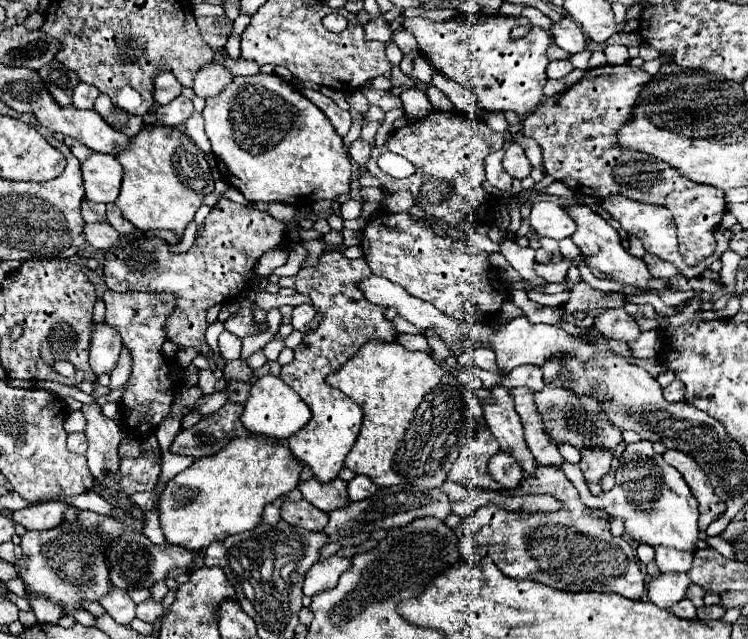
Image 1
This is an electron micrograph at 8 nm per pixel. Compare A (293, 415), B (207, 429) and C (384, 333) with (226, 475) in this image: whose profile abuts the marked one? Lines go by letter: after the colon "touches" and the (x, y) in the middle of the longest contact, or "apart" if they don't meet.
A: touches (267, 436)
B: touches (223, 446)
C: touches (292, 453)

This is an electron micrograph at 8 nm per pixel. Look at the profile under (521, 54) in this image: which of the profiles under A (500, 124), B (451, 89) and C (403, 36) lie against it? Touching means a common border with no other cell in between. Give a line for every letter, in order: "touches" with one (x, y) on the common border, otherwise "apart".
A: touches (494, 111)
B: touches (462, 86)
C: touches (414, 37)

